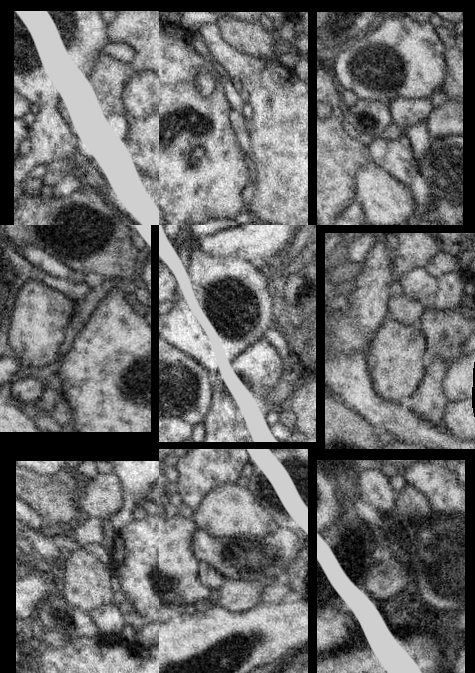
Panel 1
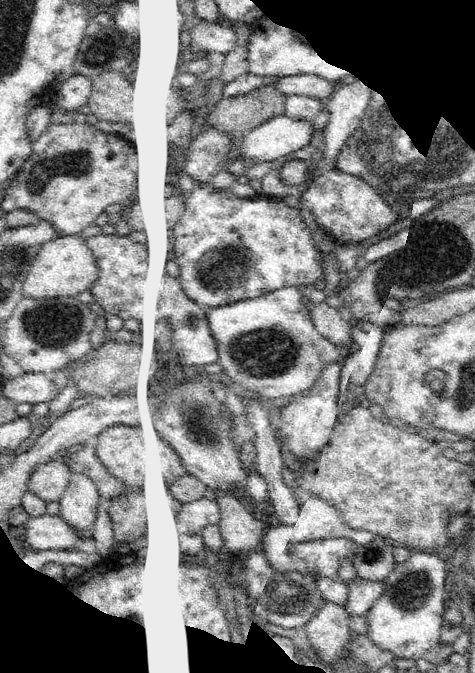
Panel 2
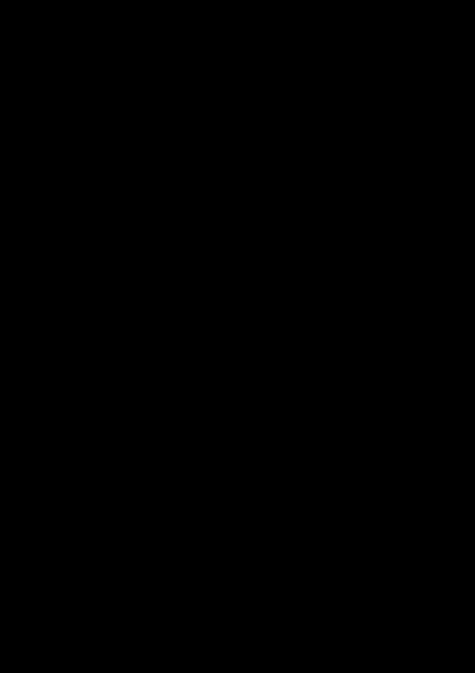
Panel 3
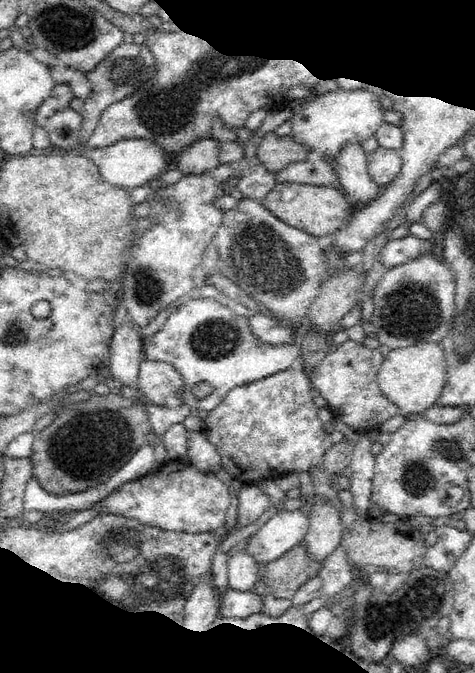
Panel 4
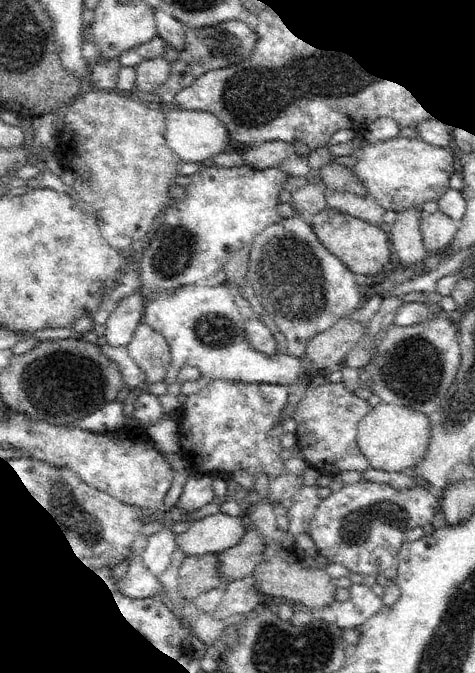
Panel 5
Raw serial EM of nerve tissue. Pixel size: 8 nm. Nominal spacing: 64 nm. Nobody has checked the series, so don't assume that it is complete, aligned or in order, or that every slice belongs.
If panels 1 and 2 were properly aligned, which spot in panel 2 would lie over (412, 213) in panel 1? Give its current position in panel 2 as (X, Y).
(261, 563)

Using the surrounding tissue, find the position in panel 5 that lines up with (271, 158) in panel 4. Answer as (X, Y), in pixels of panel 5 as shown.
(333, 182)

